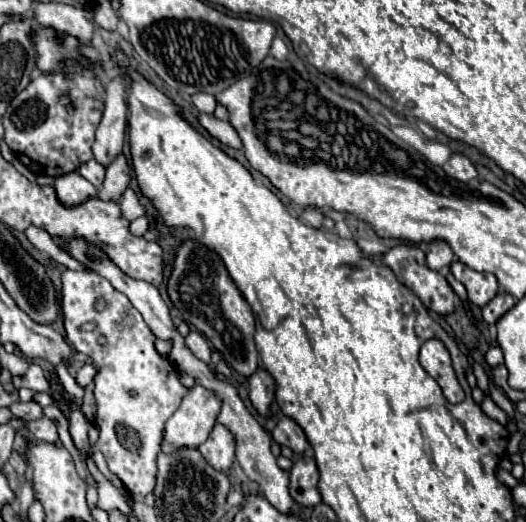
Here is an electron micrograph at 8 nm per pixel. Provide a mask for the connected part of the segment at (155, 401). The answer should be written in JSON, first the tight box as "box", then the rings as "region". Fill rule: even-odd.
{"box":[61,270,187,502],"region":[[[65,270],[61,276],[63,288],[61,288],[61,306],[63,306],[63,322],[65,322],[65,332],[67,340],[77,352],[85,352],[87,356],[93,358],[97,364],[97,374],[95,374],[95,400],[97,400],[97,418],[95,426],[99,430],[99,440],[95,444],[97,450],[105,454],[109,470],[125,484],[127,492],[135,502],[141,502],[149,492],[155,488],[155,474],[157,474],[157,454],[161,450],[161,434],[163,426],[169,420],[169,416],[177,410],[181,404],[181,398],[185,396],[187,388],[181,386],[179,374],[175,366],[169,362],[169,358],[161,356],[155,350],[155,334],[151,334],[151,328],[143,322],[141,314],[127,302],[127,296],[121,294],[111,286],[109,280],[95,272],[73,272]],[[105,298],[107,308],[97,312],[95,310],[95,300]],[[99,336],[107,338],[107,344],[101,346],[97,342]],[[129,390],[135,390],[139,396],[131,398]]]}

